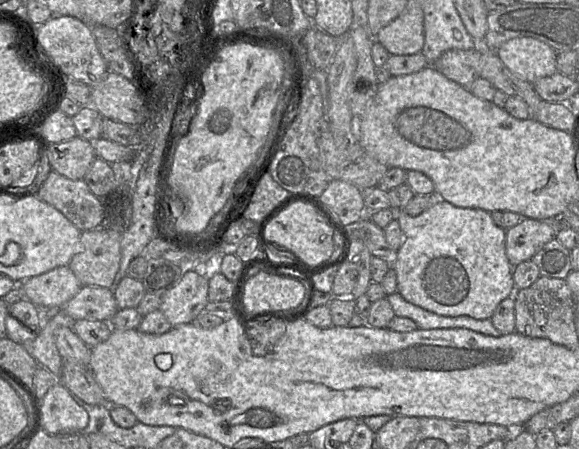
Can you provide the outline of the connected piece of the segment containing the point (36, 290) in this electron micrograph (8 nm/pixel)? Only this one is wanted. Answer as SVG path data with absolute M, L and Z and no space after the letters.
M69 266L57 267L17 284L23 297L39 308L63 307L82 288Z

